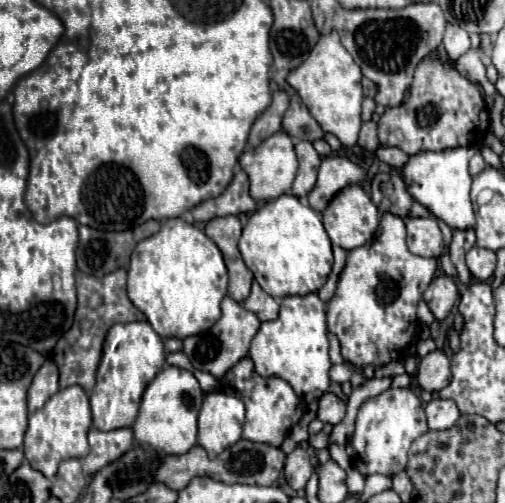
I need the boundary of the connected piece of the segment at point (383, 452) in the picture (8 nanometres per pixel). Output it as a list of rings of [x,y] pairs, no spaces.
[[[390,387],[384,393],[368,399],[356,417],[356,429],[352,437],[346,441],[346,451],[354,469],[358,469],[364,477],[368,475],[396,475],[404,471],[408,449],[414,439],[428,431],[426,415],[422,401],[410,389]]]

